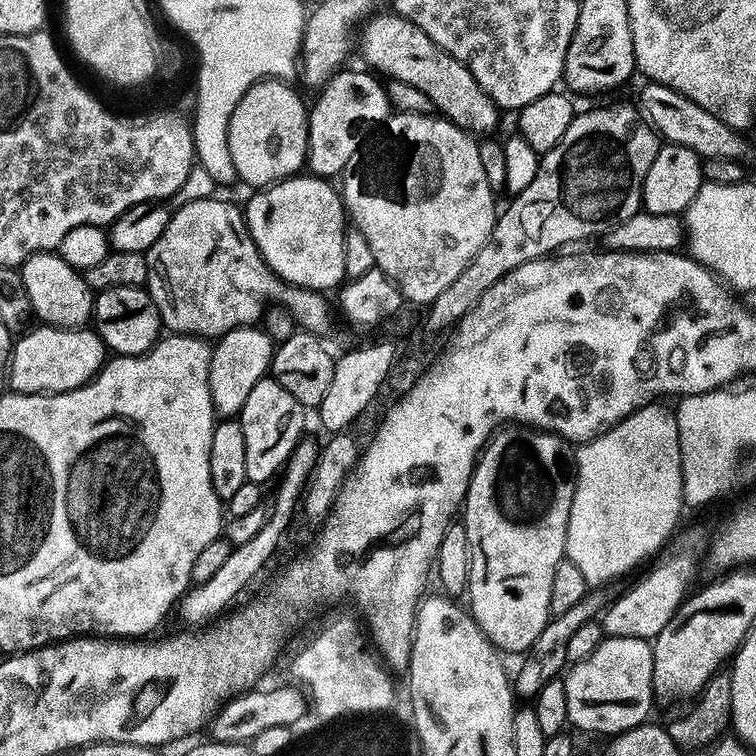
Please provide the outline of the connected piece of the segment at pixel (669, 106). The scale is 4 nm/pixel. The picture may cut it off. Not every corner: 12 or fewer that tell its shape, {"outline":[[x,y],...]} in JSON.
{"outline":[[649,83],[638,107],[667,143],[743,161],[741,133]]}

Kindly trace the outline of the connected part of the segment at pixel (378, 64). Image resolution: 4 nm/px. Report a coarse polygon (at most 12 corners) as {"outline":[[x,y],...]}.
{"outline":[[372,16],[358,52],[476,138],[502,112],[411,19]]}

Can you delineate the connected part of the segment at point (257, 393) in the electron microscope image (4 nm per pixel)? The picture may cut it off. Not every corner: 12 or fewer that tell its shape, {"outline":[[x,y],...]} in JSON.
{"outline":[[277,380],[238,417],[249,484],[268,483],[304,436],[306,410]]}

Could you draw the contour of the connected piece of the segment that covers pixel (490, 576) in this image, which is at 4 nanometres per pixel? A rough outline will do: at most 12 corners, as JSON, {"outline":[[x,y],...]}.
{"outline":[[509,426],[476,464],[466,596],[531,652],[574,510],[573,445]]}

